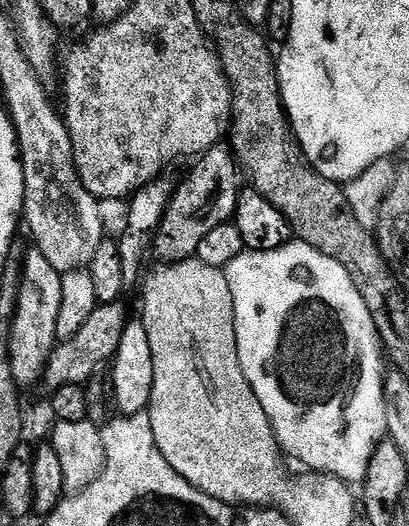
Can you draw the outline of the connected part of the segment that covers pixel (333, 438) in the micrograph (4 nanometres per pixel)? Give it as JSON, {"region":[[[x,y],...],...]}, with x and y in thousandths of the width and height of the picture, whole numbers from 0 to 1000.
{"region":[[[733,458],[699,460],[667,477],[599,477],[577,485],[545,510],[550,534],[560,544],[560,570],[570,576],[570,650],[575,654],[575,681],[589,707],[592,721],[609,732],[638,776],[658,795],[667,812],[667,827],[677,833],[677,848],[709,875],[729,873],[738,890],[758,895],[782,895],[787,903],[814,903],[856,922],[890,920],[892,901],[902,890],[902,875],[912,869],[914,844],[902,844],[902,819],[892,814],[892,766],[912,766],[936,751],[936,703],[932,683],[912,667],[892,667],[880,675],[880,660],[924,658],[922,622],[912,614],[907,595],[892,586],[888,565],[873,553],[873,544],[858,534],[848,511],[829,504],[809,489],[780,481],[760,466]]]}

